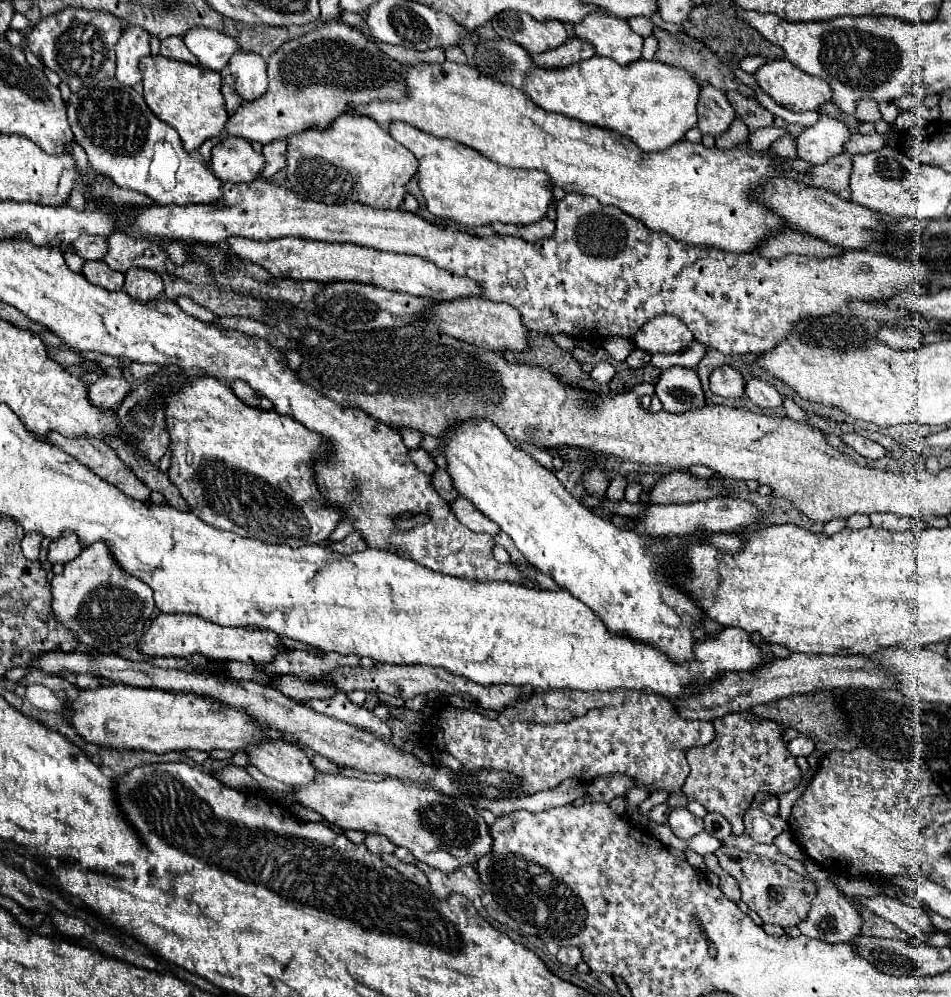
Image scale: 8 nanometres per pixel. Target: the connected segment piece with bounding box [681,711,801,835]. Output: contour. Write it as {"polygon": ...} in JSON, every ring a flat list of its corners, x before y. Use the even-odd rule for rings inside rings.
{"polygon":[[741,711,719,717,713,725,715,739,709,745,685,749,691,773,681,791,689,801,697,801,709,811,721,813,731,823,733,835,741,835,745,833,743,815,749,809,753,795,757,791,781,795,799,787,801,769,795,757,789,755,787,741,783,739,785,727,781,727,781,723,769,723,769,719,757,719,751,711]]}

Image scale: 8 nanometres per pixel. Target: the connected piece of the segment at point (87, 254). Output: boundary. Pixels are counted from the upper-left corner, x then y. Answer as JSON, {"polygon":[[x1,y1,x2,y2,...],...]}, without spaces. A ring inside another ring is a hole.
{"polygon":[[81,235,81,239,77,239,73,243,73,249,85,259,85,261,101,261,105,257,107,251,107,237,103,235]]}

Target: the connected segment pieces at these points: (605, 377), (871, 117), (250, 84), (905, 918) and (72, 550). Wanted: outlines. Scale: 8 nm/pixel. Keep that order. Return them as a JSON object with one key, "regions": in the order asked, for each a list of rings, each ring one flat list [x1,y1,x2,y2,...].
{"regions":[[[601,361,593,371,591,371,591,377,597,381,597,383,607,383,611,381,615,375,615,367,611,367,609,361]],[[871,99,859,101,855,115,857,115,857,119,861,119,861,121,871,121,871,123,875,123,875,121,881,119,881,113,879,113,877,103,873,103]],[[239,51,229,59,229,71,235,77,235,89,245,101,259,99,267,91,265,61,257,53]],[[885,895,853,897,853,899,857,899,857,903,863,901,865,907,869,907,869,911,873,911,875,915,881,915,885,921,891,921,893,925,897,925,901,931,909,935,919,937,919,935,927,935,933,929,929,917,921,909,905,905,897,899,891,899]],[[65,531,65,535,61,535,49,545,49,561,67,563,73,557,77,557,81,551,83,547,77,543,77,535,73,535,73,531]]]}

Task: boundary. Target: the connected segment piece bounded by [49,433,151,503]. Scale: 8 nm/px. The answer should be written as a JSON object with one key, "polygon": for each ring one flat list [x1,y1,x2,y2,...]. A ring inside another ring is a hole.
{"polygon":[[51,433,49,441,75,457,79,463,87,465,93,473,97,473,101,479,113,483,117,489,121,489,125,495,139,499,141,503,151,501,151,489,131,471,129,465,125,465,119,455,97,439,69,439,59,433]]}

